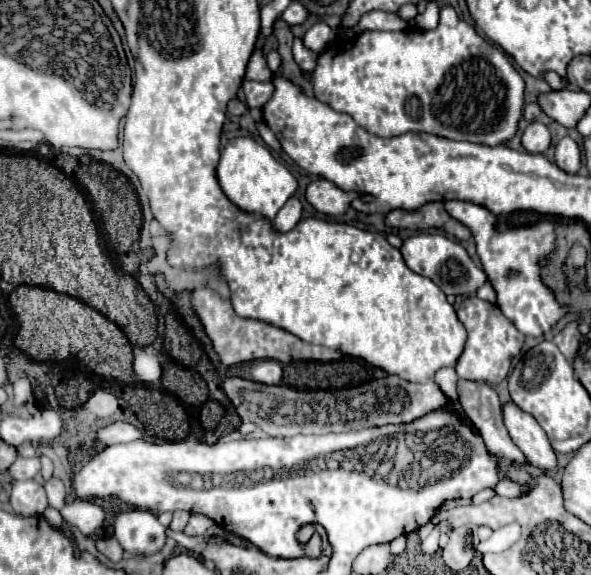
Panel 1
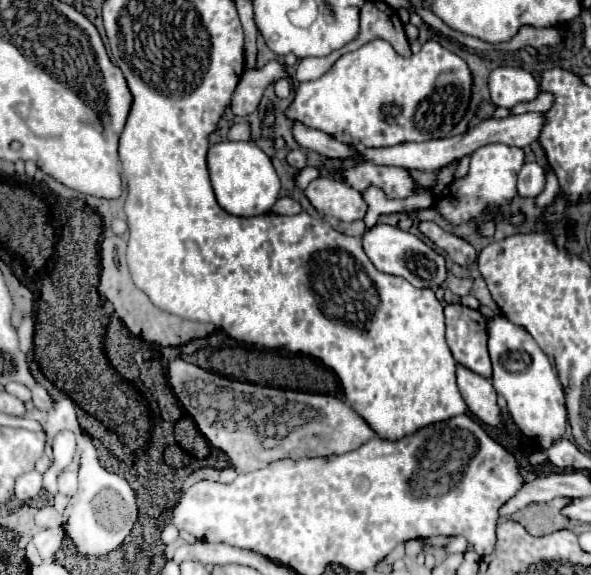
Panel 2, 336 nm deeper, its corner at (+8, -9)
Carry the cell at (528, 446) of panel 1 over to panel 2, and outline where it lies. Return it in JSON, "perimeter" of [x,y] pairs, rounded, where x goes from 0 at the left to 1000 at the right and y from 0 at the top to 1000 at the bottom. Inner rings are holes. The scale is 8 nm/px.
{"perimeter":[[[775,637],[772,654],[775,654],[778,685],[792,703],[792,713],[819,737],[849,744],[849,713],[839,699],[839,678],[832,664],[782,637]]]}

